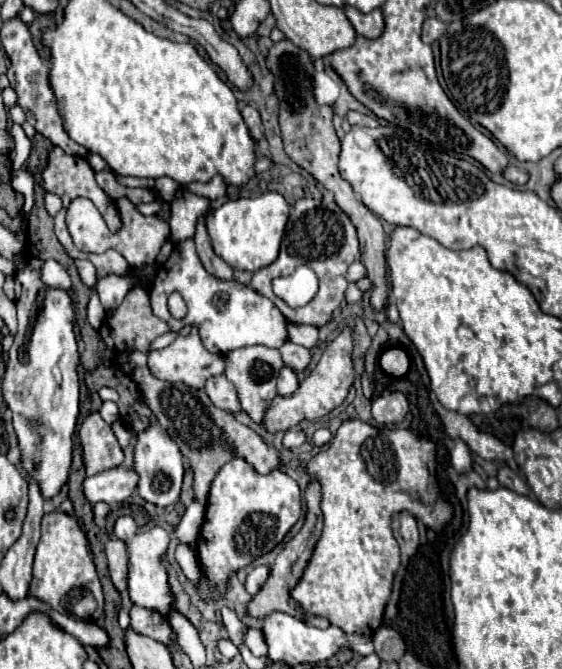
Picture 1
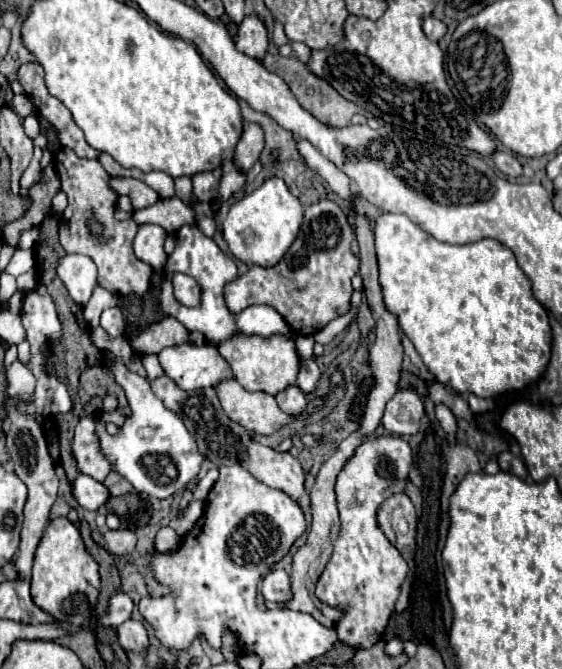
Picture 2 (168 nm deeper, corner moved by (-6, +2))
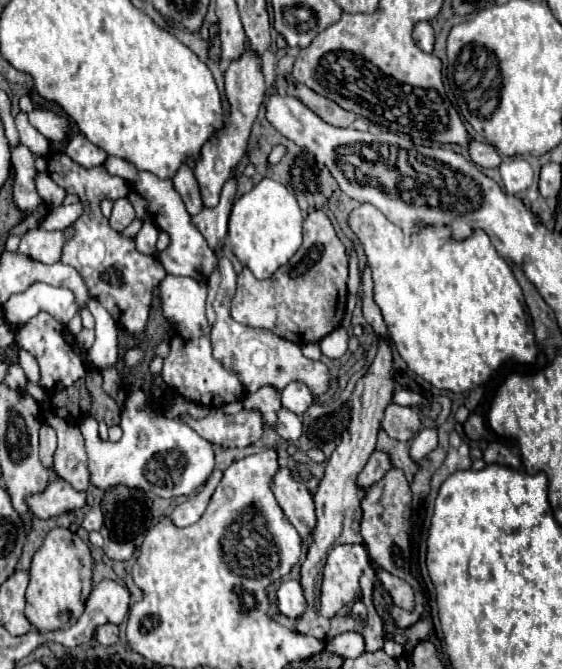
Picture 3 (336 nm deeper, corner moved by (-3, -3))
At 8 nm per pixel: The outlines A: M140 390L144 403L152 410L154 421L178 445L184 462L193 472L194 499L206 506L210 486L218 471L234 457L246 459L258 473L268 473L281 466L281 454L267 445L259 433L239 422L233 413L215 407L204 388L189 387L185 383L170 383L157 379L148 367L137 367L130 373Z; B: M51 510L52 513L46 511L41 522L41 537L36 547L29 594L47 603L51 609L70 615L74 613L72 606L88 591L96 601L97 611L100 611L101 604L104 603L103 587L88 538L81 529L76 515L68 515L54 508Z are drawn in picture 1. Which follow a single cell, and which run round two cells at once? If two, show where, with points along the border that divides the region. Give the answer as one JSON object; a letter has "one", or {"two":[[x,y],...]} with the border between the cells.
{"A":"one","B":"one"}

